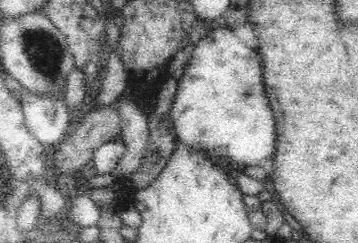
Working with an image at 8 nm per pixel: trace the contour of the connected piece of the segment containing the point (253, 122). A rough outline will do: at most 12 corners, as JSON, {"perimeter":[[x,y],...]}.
{"perimeter":[[210,28],[169,131],[235,172],[275,154],[258,51]]}

